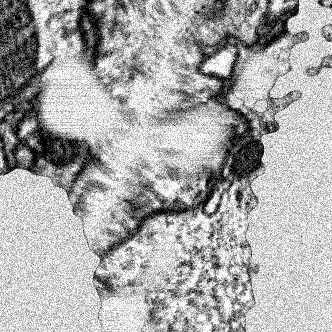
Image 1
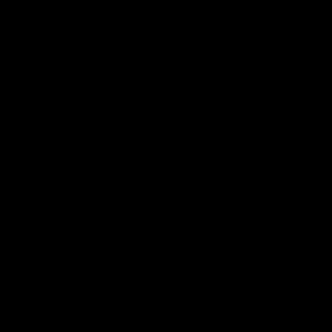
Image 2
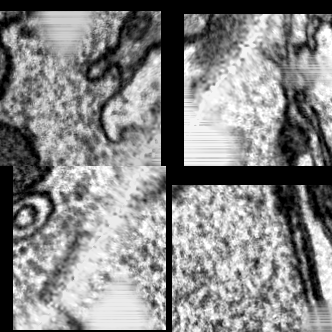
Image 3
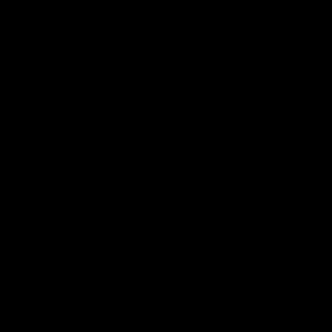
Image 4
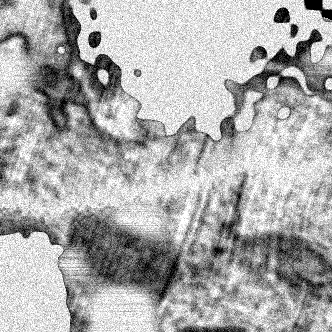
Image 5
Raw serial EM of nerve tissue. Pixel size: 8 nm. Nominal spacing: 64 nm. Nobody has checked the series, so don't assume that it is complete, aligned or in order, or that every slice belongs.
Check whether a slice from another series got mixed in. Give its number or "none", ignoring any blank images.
none

